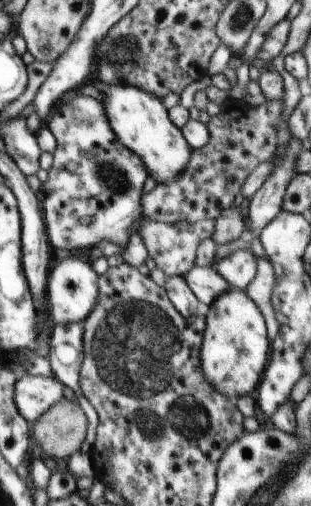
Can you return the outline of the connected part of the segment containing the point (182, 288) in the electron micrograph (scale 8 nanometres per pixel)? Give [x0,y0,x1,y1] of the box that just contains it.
[164,275,208,317]

